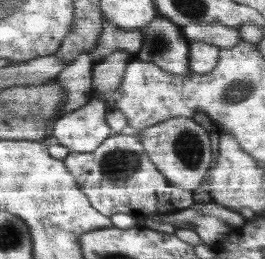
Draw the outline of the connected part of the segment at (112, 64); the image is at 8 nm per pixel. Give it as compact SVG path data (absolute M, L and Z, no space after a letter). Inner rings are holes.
M115 50L111 56L96 62L93 66L93 85L90 97L105 98L121 87L121 80L130 61L135 57L129 50Z

